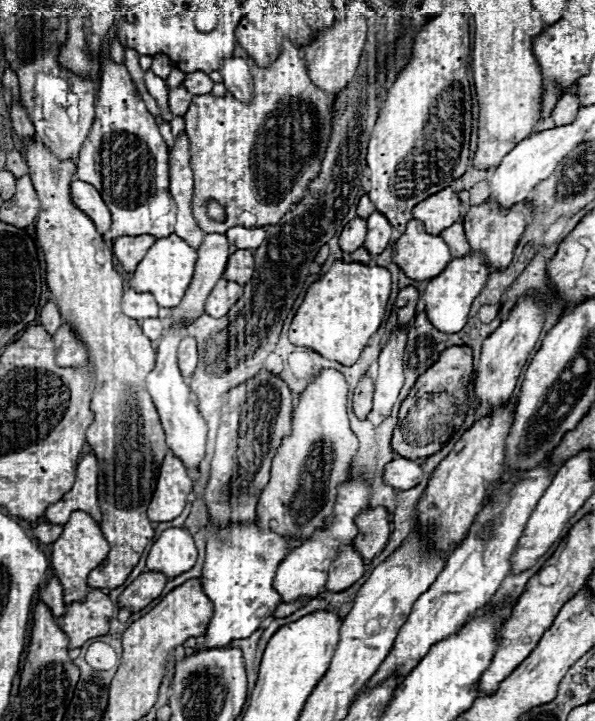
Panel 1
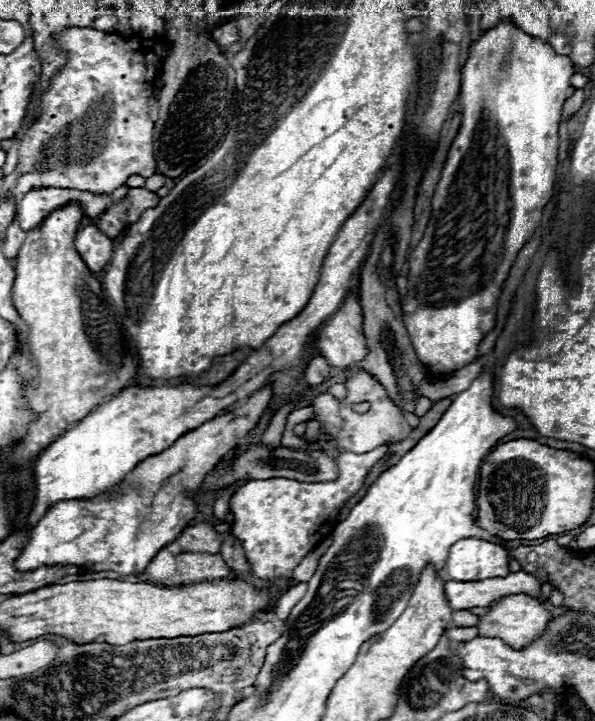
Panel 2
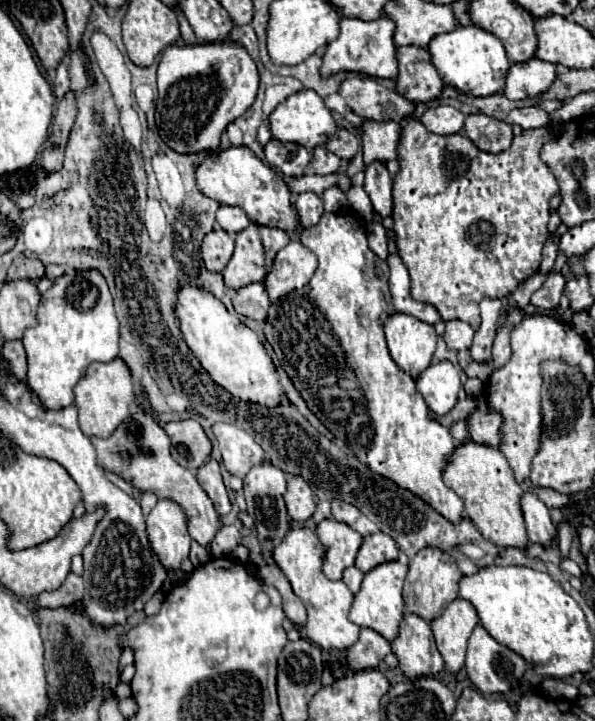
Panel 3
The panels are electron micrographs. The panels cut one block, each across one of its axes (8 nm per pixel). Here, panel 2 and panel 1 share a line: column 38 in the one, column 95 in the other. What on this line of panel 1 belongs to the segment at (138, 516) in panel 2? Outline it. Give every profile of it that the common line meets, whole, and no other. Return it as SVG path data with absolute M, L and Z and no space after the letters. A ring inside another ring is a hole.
M76 510L70 520L64 524L64 532L62 536L54 542L52 546L51 565L56 578L60 580L60 584L64 586L64 602L72 604L72 602L82 602L86 598L86 594L90 592L88 586L88 574L102 564L102 560L106 560L108 556L108 542L98 526L98 522L84 510Z

